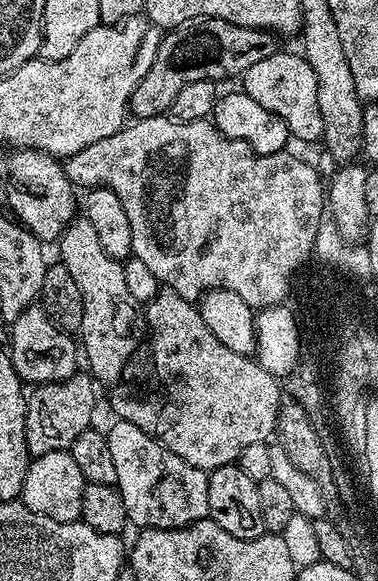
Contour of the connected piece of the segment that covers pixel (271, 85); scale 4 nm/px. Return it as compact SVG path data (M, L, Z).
M280 49L273 53L273 57L265 57L257 61L257 65L249 65L241 76L241 90L264 109L269 109L269 113L277 113L277 117L284 119L292 140L316 144L322 140L323 121L321 104L317 101L317 73L313 73L313 65L309 65L302 54L295 52L294 55L291 51Z

